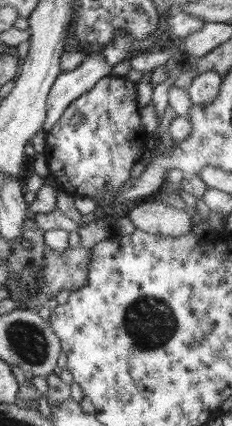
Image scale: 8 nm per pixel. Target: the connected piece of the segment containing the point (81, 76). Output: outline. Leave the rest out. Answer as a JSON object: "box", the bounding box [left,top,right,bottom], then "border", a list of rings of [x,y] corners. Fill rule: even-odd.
{"box":[43,52,111,133],"border":[[[96,52],[84,58],[75,70],[60,73],[46,100],[46,119],[43,130],[46,133],[51,130],[71,102],[77,100],[81,94],[89,92],[101,78],[111,74],[111,68],[105,62],[102,52]]]}

